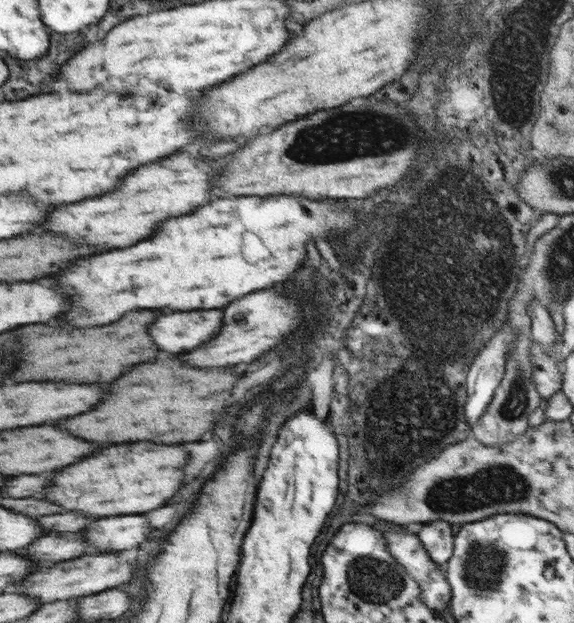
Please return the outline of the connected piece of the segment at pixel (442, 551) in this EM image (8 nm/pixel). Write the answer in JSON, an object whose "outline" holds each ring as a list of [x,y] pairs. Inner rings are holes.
{"outline":[[[440,520],[426,522],[416,534],[421,538],[427,553],[444,573],[454,544],[449,524]]]}

